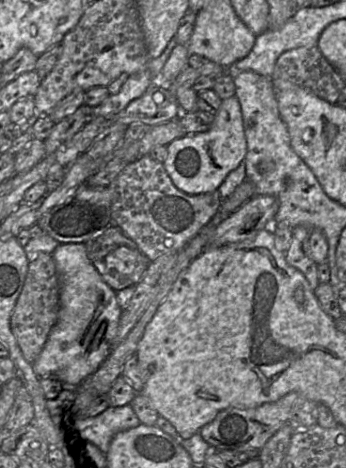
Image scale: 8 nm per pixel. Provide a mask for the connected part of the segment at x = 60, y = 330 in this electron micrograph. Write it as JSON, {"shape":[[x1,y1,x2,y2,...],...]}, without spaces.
{"shape":[[84,243,60,244,53,251,52,257,60,283,60,309,57,322,51,329,41,353,31,365,36,376,53,376,65,387,76,388,98,370,112,350,122,309,117,303,116,291,107,285,89,260]]}

